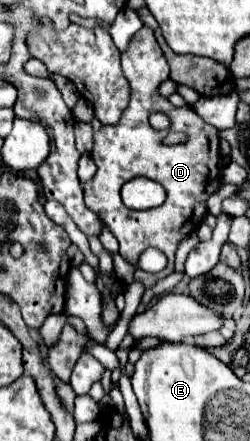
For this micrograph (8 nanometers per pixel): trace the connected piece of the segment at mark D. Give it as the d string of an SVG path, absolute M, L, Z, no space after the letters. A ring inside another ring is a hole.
M142 27L132 39L128 49L122 53L122 73L130 83L130 103L124 109L118 125L102 127L94 133L94 149L92 159L98 167L92 181L84 183L84 203L88 209L98 213L98 217L110 227L114 237L120 243L120 255L136 265L140 253L146 247L156 247L166 253L168 265L160 273L146 273L142 269L134 271L134 279L144 285L144 289L154 287L160 279L174 271L174 253L178 243L194 231L198 219L208 215L208 197L218 191L220 187L220 137L214 127L208 127L192 107L174 107L168 99L160 97L158 85L168 79L168 63L154 39L152 29ZM154 111L162 111L172 119L172 129L182 131L188 135L186 143L180 145L162 145L166 131L154 131L148 123L148 115ZM136 175L150 177L152 181L160 183L168 197L162 207L146 209L146 211L132 211L124 207L120 199L120 187L134 179Z

